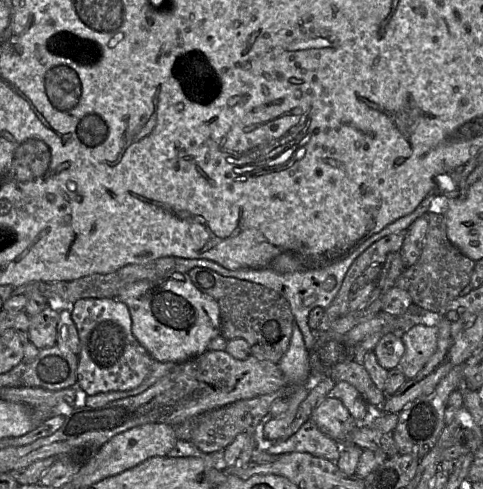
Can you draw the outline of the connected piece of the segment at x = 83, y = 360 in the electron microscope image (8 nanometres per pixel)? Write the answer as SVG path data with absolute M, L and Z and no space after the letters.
M116 298L79 299L73 303L71 317L80 341L76 384L87 395L131 390L146 379L153 358L134 337L125 303Z

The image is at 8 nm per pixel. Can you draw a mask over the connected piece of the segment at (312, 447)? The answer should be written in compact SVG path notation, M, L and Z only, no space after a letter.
M308 419L299 430L287 440L270 441L262 451L283 455L291 452L307 452L337 462L342 446L329 436L320 432L315 423Z

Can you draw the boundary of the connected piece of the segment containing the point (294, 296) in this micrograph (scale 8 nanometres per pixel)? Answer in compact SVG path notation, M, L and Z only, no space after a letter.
M438 191L435 195L431 194L428 197L426 197L412 213L387 225L384 229L382 229L378 233L372 235L367 240L365 240L360 246L358 246L355 250L353 250L349 255L347 255L346 257L342 258L338 262L326 268L321 268L321 269L303 268L295 272L279 273L271 269L270 267L265 267L260 269L241 268L241 269L231 270L209 259L190 259L190 258L175 257L175 263L176 263L176 266L183 267L187 273L190 269L196 266L202 266L202 267L210 268L226 277L234 277L242 280L248 280L251 282L259 283L261 285L264 285L268 288L275 290L280 295L285 297L286 300L289 302L290 309L294 317L294 322L299 327L303 335L305 347L309 351L312 349L316 341L316 332L313 332L313 330L309 328L308 322L307 322L310 311L315 307L321 307L323 309L326 309L338 294L341 284L343 282L343 279L347 271L349 270L350 266L355 261L355 259L361 253L363 253L369 246L371 246L374 242L378 241L379 239L389 234L394 234L401 231L407 231L415 220L420 218L421 216L426 215L426 213L429 211L431 207L432 200L438 195L442 195L441 191Z

